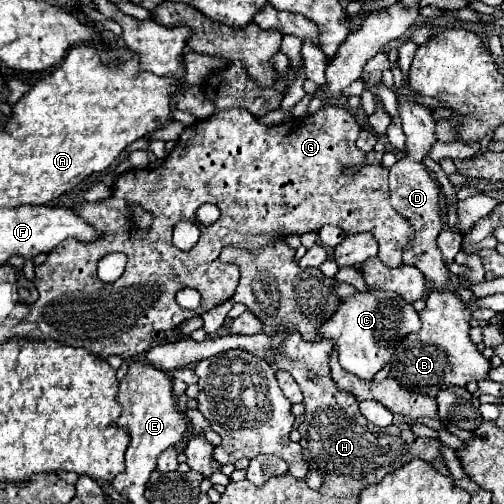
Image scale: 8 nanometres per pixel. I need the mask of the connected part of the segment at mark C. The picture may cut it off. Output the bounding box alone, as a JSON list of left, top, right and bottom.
[320,290,418,380]

